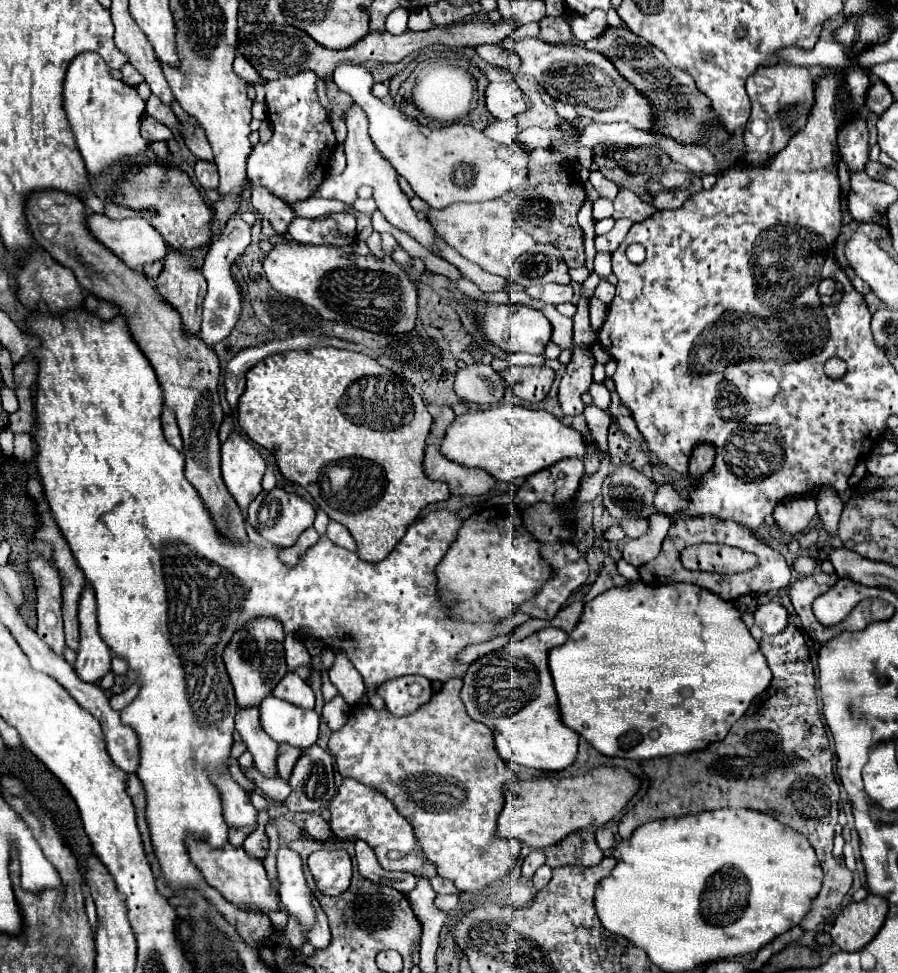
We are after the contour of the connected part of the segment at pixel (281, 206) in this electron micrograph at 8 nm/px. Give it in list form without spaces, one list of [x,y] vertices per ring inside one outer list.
[[[254,187],[252,189],[252,205],[256,211],[260,211],[264,215],[264,219],[270,221],[270,225],[274,227],[274,231],[278,235],[288,233],[288,227],[294,219],[290,205],[286,205],[284,201],[274,197],[266,187]]]

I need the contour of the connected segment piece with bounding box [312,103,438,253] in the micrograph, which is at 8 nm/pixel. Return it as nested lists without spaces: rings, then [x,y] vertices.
[[[352,103],[344,113],[344,121],[346,121],[346,127],[348,127],[348,135],[346,135],[346,141],[344,141],[344,151],[346,151],[348,165],[346,165],[344,173],[324,177],[322,183],[318,185],[318,189],[312,193],[312,197],[338,199],[338,201],[350,205],[350,203],[356,201],[356,189],[360,185],[372,185],[374,187],[374,201],[376,201],[380,213],[386,217],[386,221],[390,225],[394,225],[396,229],[408,233],[412,239],[416,239],[420,245],[424,245],[430,253],[436,253],[438,251],[438,237],[436,237],[432,225],[426,219],[416,219],[416,213],[410,207],[408,197],[398,187],[394,167],[390,167],[390,163],[376,151],[372,139],[368,135],[368,117],[364,115],[364,109],[356,103]]]

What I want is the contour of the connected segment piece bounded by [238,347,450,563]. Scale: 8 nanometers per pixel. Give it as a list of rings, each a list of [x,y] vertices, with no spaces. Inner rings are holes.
[[[318,347],[262,359],[246,373],[246,391],[238,401],[238,423],[252,441],[274,453],[278,469],[286,479],[302,485],[332,521],[348,527],[358,543],[360,559],[370,563],[388,557],[408,525],[428,503],[450,497],[448,483],[432,481],[424,475],[424,447],[434,423],[424,399],[410,383],[368,355],[336,347]],[[364,377],[368,377],[368,385],[352,385]],[[332,469],[338,469],[338,479],[348,479],[338,491],[332,489]]]

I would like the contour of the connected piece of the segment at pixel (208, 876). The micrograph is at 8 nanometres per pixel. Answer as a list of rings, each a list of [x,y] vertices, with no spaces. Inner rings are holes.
[[[188,837],[188,853],[192,863],[202,871],[206,883],[220,891],[220,895],[236,905],[238,909],[250,911],[250,913],[262,913],[268,915],[268,911],[280,911],[280,897],[278,891],[274,889],[272,881],[266,875],[266,869],[262,863],[258,863],[256,857],[250,857],[244,853],[242,847],[230,847],[230,843],[222,849],[212,849],[208,843],[202,843],[198,839]]]

